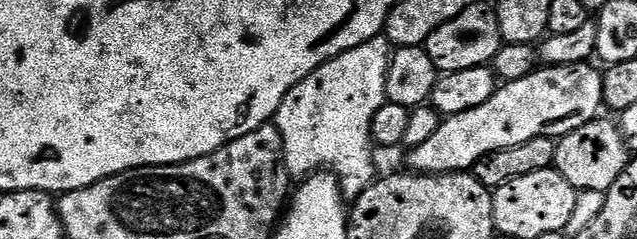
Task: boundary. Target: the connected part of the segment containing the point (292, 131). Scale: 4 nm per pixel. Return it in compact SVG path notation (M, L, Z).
M375 36L353 50L334 56L329 62L313 70L309 78L297 82L297 86L293 86L289 94L285 94L281 106L275 111L273 123L281 134L283 161L287 167L288 177L306 178L320 170L334 172L339 179L339 189L351 202L354 202L376 179L375 156L371 153L371 123L373 114L377 114L377 110L381 110L381 106L388 103L387 71L392 51L393 46L387 41L386 36Z

